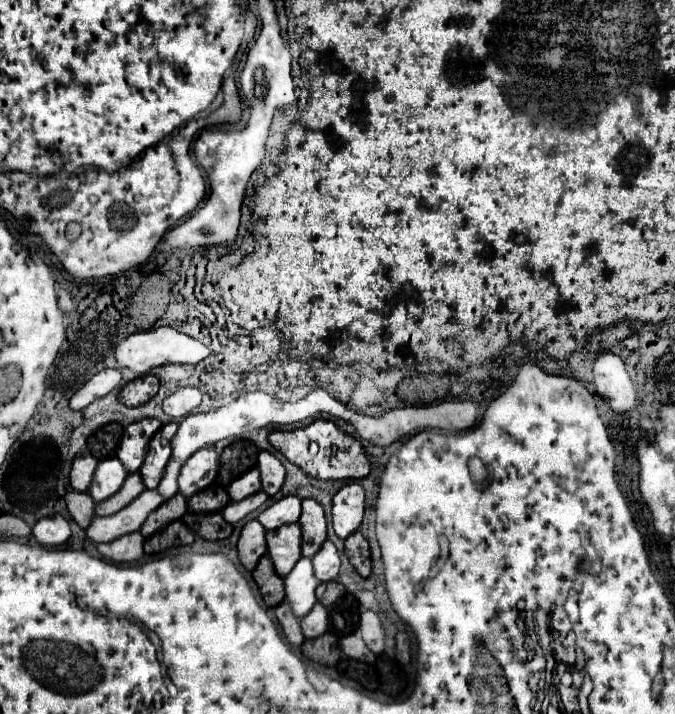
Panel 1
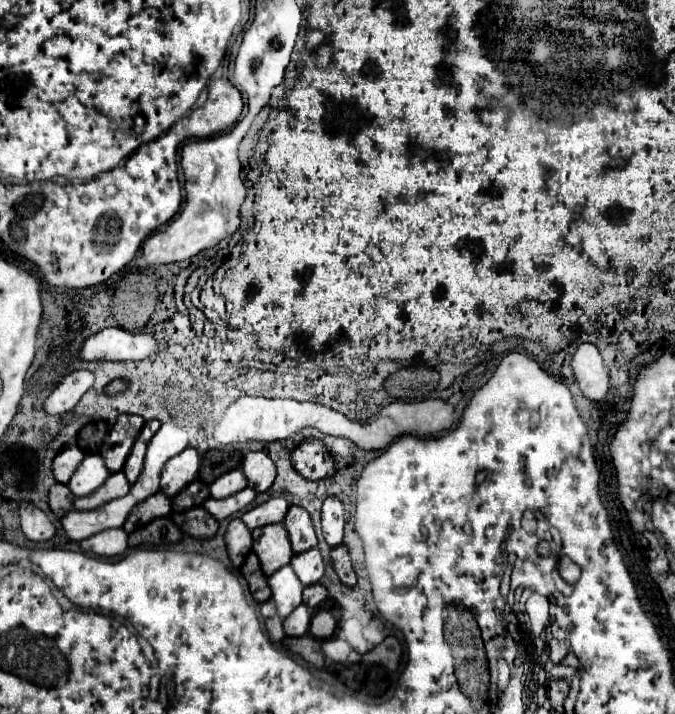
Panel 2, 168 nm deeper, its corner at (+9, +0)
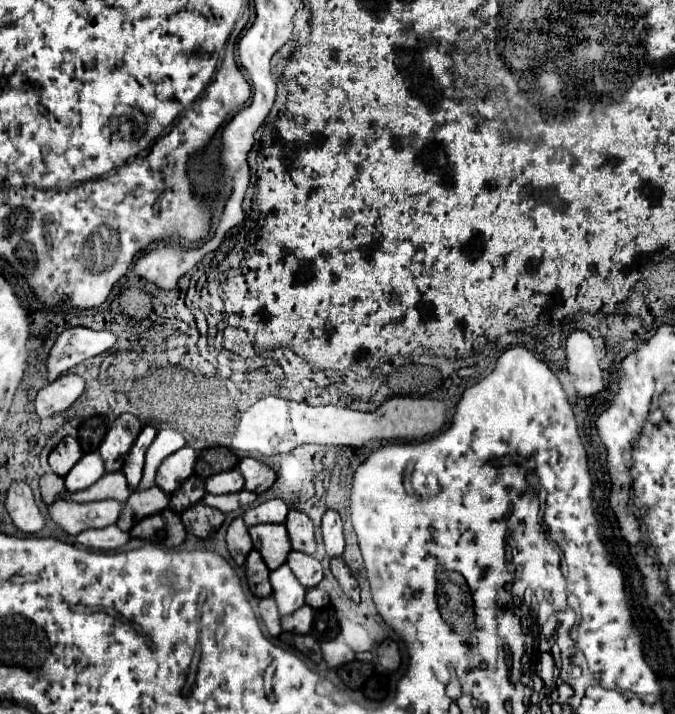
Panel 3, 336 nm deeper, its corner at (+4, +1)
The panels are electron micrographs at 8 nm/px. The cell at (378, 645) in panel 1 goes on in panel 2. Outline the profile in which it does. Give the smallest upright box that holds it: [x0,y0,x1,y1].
[340,618,368,654]

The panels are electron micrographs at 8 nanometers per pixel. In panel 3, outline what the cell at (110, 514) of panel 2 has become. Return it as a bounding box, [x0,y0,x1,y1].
[49,499,125,535]

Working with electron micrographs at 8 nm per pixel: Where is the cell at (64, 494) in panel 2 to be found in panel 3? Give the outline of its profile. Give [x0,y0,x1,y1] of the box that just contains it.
[41,473,67,505]

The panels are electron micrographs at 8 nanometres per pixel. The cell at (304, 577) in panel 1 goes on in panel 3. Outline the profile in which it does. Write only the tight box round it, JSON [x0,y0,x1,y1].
[271,565,305,615]

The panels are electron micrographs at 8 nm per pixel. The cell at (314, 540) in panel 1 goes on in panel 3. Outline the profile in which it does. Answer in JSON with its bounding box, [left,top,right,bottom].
[285,509,317,555]

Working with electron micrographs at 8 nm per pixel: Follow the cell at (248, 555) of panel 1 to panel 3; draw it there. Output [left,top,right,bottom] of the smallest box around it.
[227,517,253,565]

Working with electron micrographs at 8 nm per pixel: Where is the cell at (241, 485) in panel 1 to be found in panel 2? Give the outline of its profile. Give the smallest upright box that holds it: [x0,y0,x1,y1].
[210,470,248,498]

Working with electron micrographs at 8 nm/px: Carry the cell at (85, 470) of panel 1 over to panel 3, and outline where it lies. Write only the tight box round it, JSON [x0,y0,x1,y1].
[49,437,81,477]

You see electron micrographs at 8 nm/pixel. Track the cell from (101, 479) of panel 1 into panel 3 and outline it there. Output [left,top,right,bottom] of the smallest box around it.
[65,453,105,493]

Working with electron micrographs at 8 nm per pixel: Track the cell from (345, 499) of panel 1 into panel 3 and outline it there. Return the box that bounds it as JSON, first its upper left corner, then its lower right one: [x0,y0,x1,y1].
[323,511,345,557]

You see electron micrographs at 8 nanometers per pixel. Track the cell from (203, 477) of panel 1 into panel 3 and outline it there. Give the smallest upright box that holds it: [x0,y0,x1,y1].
[155,447,195,493]

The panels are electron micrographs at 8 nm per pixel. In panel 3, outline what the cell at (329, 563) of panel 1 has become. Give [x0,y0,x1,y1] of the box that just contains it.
[287,551,323,587]

